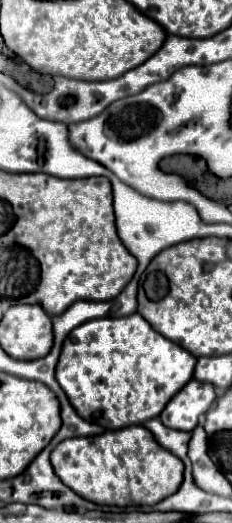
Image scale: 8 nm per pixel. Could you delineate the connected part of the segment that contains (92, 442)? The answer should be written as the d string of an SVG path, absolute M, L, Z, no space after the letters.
M145 426L109 430L87 438L63 440L51 452L55 474L73 492L95 504L153 506L177 492L183 480L183 464L153 438Z

